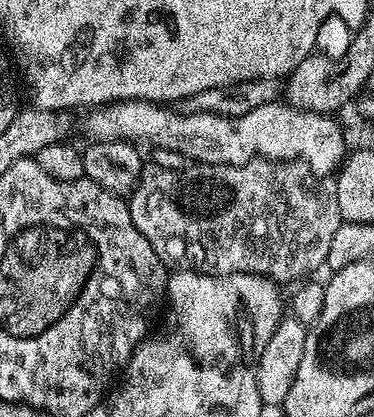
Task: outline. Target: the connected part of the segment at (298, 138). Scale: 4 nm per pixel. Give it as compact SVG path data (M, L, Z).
M122 100L96 107L89 114L85 132L89 135L90 141L146 140L153 148L166 147L167 150L178 151L197 164L246 164L247 161L258 157L263 160L302 160L307 166L311 166L311 170L318 178L325 178L328 177L328 172L333 174L340 169L347 155L345 136L341 133L340 126L333 121L335 119L332 115L293 108L286 102L259 106L259 110L251 110L251 114L243 114L239 118L227 118L219 114L187 114L147 100Z

